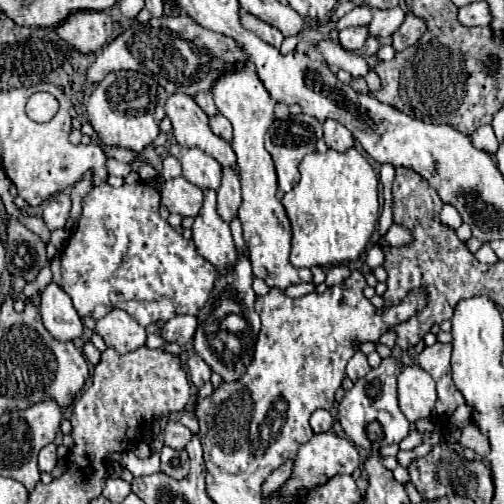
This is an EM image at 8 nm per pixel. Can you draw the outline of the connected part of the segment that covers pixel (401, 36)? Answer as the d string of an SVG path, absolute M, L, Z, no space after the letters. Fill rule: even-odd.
M408 14L406 20L402 22L402 26L392 34L392 46L394 50L404 50L408 46L412 46L414 42L418 42L418 38L424 34L426 24L416 18L414 14Z

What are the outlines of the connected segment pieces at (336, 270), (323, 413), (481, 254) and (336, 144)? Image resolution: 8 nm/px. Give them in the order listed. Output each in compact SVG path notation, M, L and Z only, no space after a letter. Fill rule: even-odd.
M340 264L340 266L332 266L332 268L328 268L328 272L326 272L326 286L334 286L334 284L338 284L338 282L342 282L342 280L346 280L350 276L350 268L348 266L344 266L344 264Z
M316 410L312 416L310 416L310 426L312 430L318 434L318 432L330 432L332 430L332 424L334 424L334 418L328 410Z
M484 243L474 255L483 264L495 264L499 261L494 251L490 248L489 243Z
M336 120L324 122L324 140L326 140L328 148L334 148L338 152L354 146L354 136L350 134L350 130L346 130L346 126L342 126Z

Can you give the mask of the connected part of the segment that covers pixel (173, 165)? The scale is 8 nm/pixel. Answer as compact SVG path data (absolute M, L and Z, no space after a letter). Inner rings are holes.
M166 156L164 162L162 162L162 172L160 176L164 180L172 180L172 178L178 178L182 174L182 168L180 168L180 160L174 158L174 156Z

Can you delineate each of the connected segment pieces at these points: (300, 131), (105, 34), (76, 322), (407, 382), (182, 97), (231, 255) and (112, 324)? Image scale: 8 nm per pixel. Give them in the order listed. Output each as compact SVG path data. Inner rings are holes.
M296 114L296 116L284 116L284 118L276 118L274 124L268 128L266 132L266 150L270 152L276 172L278 172L278 190L280 192L288 192L296 186L296 178L298 174L298 164L302 162L302 158L310 152L314 152L314 144L316 140L322 136L322 124L316 118L310 118L306 114Z
M78 12L58 26L56 32L76 52L94 54L108 42L112 34L112 20L108 12Z
M50 282L40 292L40 316L46 330L56 340L66 342L82 336L82 320L76 314L70 296L56 282Z
M406 366L398 376L398 404L408 422L428 418L436 404L434 380L420 366Z
M174 92L168 96L164 110L172 122L174 136L180 146L186 148L196 146L210 154L212 158L216 158L220 166L236 168L230 144L222 142L222 138L212 134L212 130L208 128L208 116L202 112L202 108L194 102L192 96Z
M204 190L204 202L192 226L192 240L198 246L198 252L210 260L218 272L226 270L226 266L238 258L230 224L216 212L216 190Z
M118 308L110 310L104 318L100 318L94 332L104 338L106 346L112 346L120 354L132 352L146 342L146 330L132 316Z

